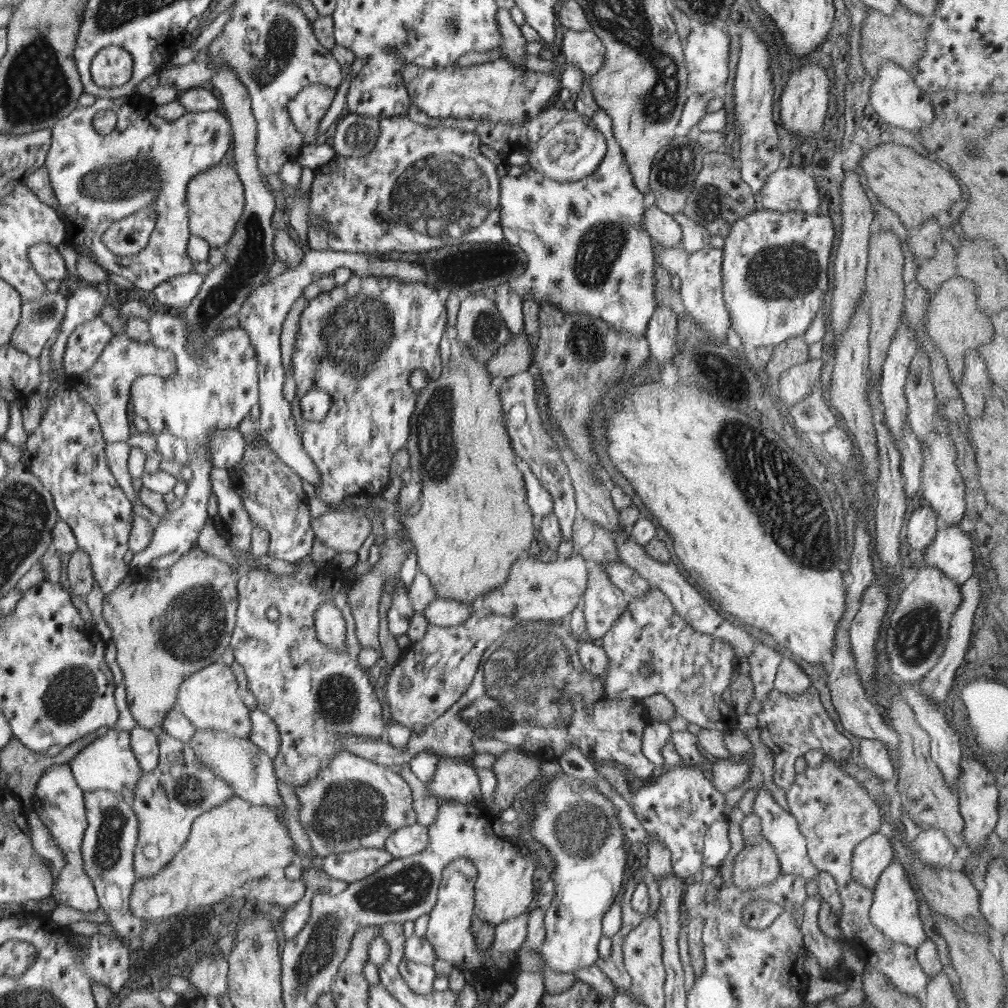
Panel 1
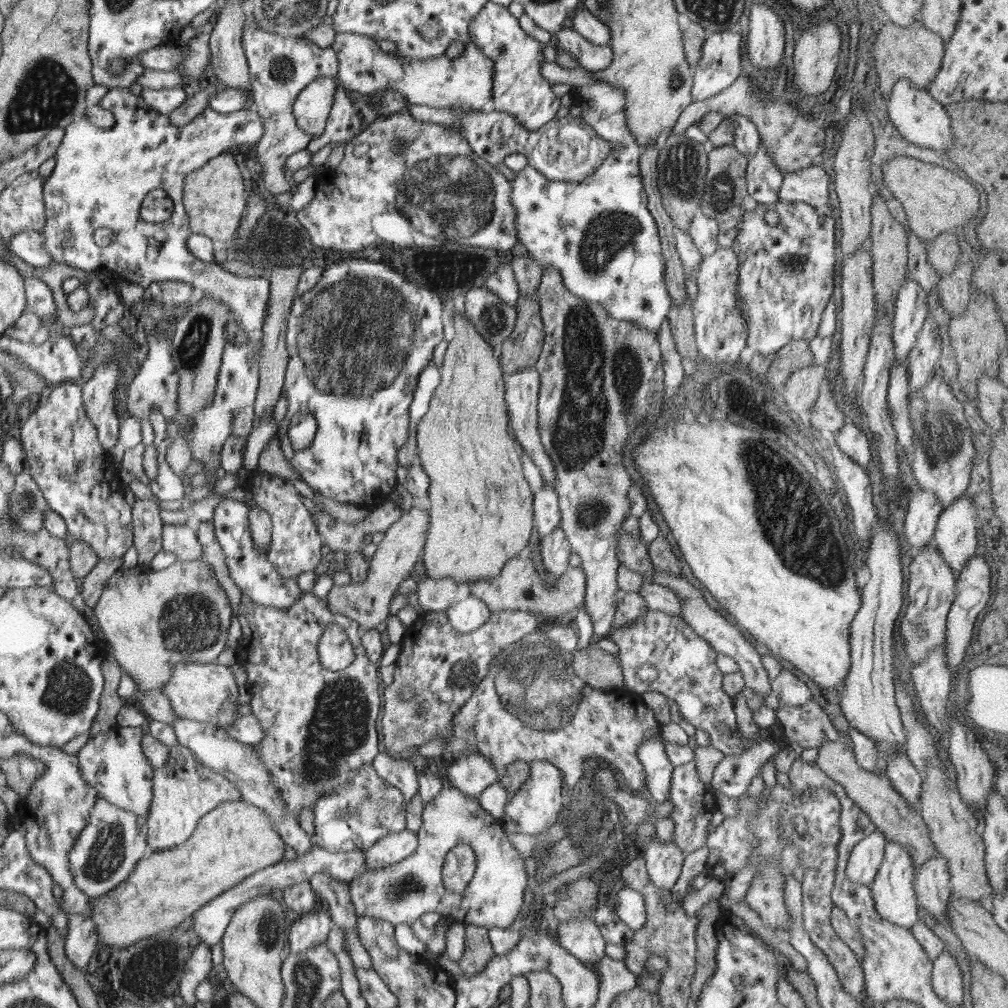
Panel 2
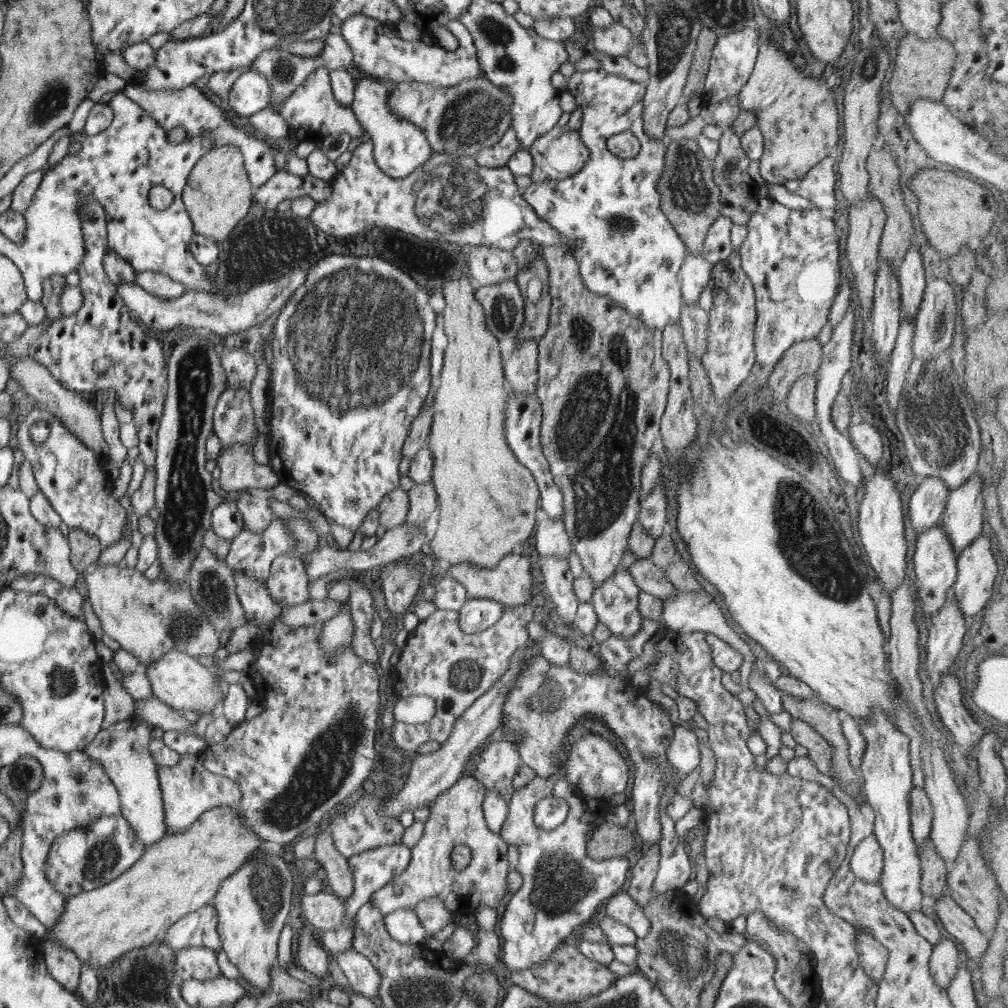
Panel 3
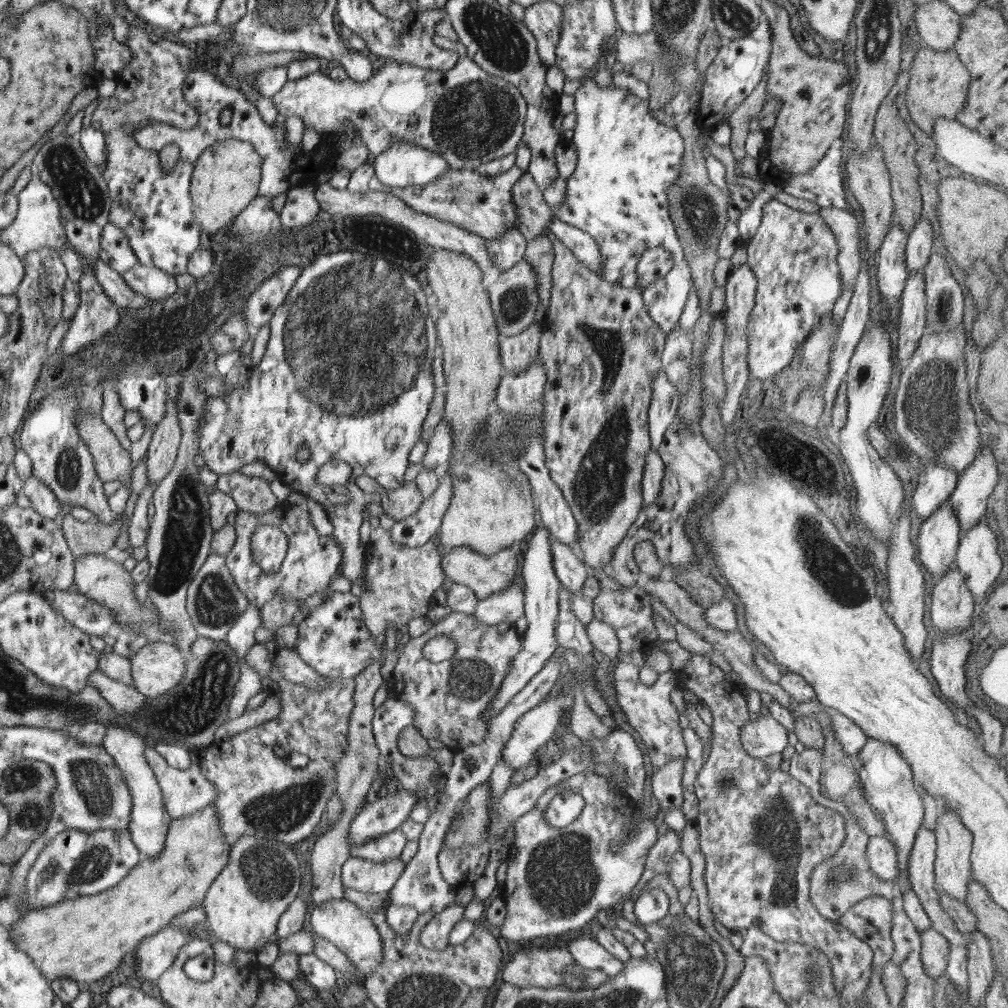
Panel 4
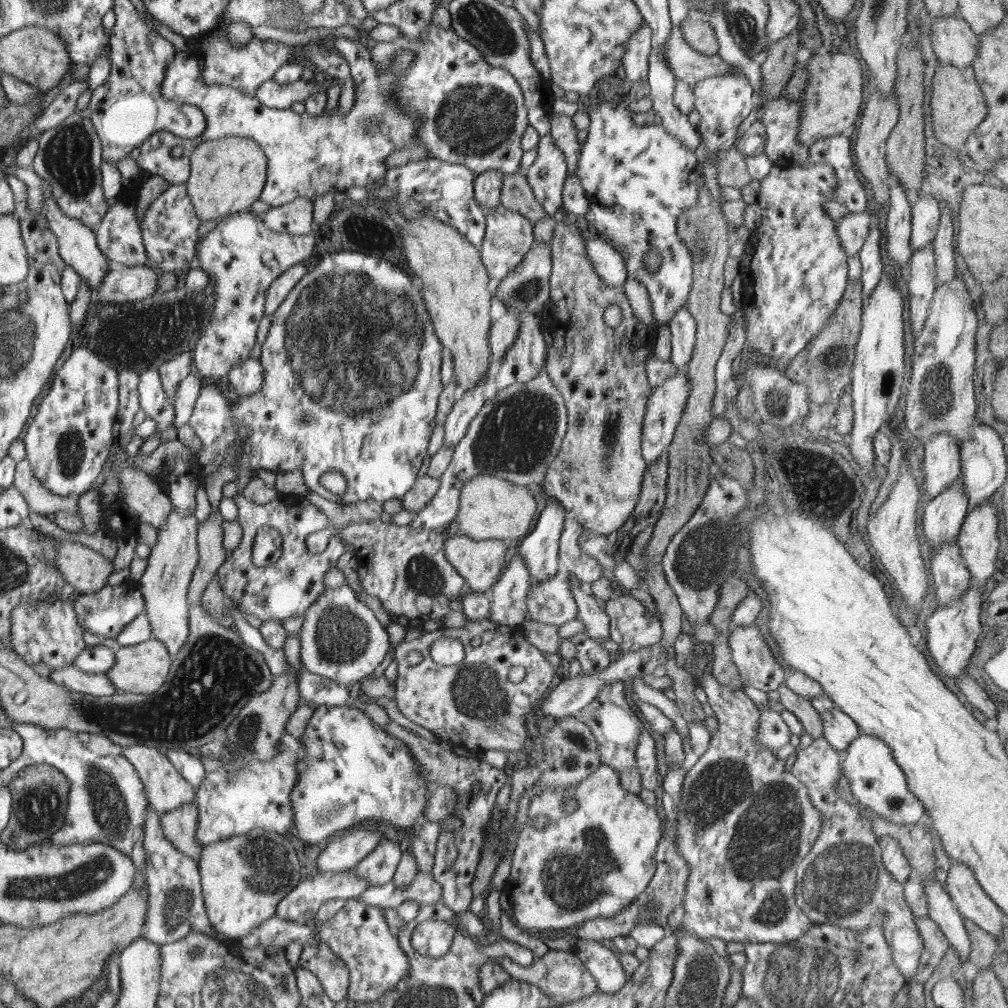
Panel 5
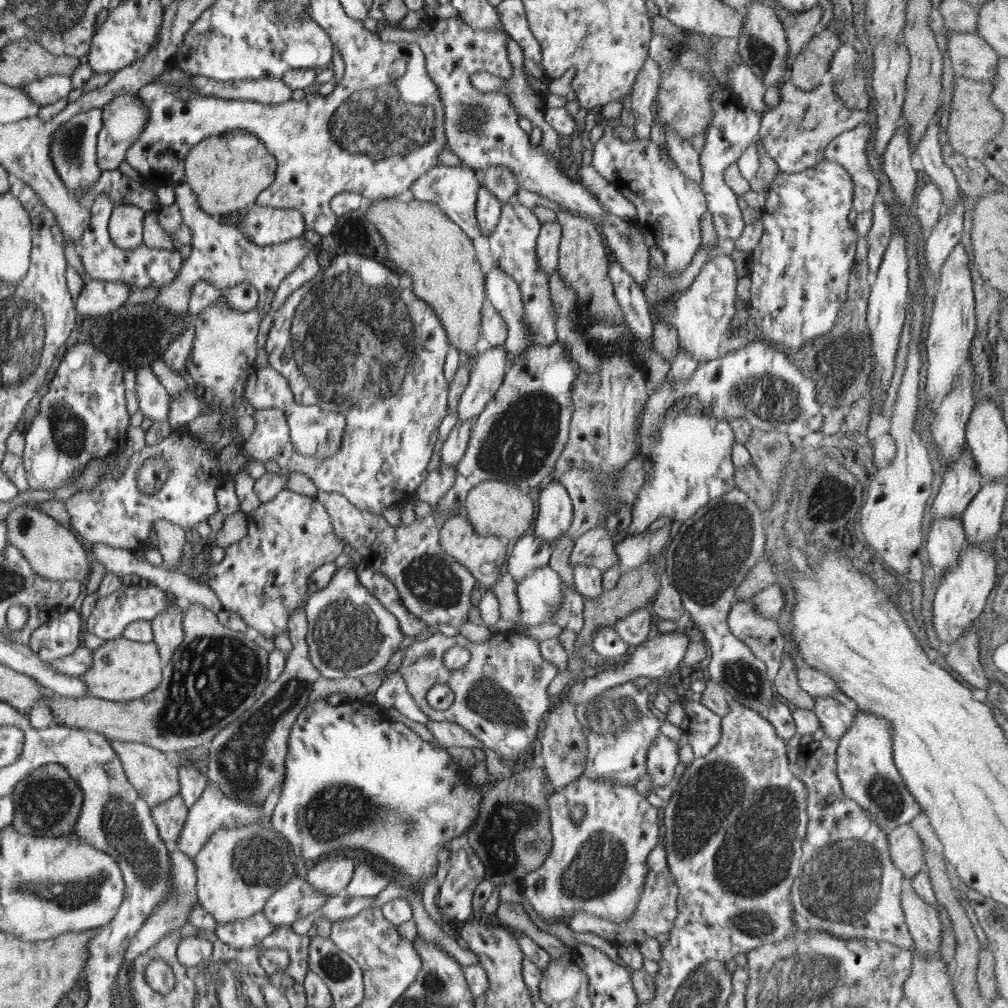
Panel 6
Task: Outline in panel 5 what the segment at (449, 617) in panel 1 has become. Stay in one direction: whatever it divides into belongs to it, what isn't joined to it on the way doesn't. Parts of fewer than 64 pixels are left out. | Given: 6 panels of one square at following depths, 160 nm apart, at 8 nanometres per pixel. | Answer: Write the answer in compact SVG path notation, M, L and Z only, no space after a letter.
M515 553L505 572L490 589L492 622L500 625L521 625L526 610L526 597L531 585L529 568L520 553Z

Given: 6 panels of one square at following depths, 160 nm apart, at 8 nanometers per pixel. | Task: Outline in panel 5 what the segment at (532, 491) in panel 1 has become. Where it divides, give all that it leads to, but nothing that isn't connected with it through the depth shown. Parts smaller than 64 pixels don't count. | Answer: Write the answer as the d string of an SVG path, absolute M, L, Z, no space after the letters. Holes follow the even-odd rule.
M562 570L566 582L568 582L574 595L578 618L584 623L586 636L592 640L599 638L611 638L609 631L610 617L605 613L602 602L598 601L590 593L583 590L584 583L580 582L571 572ZM569 581L572 581L572 584Z

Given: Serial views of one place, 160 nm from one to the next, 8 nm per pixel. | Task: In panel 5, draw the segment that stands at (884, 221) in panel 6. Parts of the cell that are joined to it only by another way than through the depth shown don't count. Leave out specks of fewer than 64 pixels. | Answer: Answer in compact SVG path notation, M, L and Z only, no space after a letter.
M872 224L869 235L864 246L860 250L860 262L862 264L861 283L863 284L863 298L866 300L869 294L875 291L875 286L879 283L882 268L882 248L880 248L880 238L882 231L876 224Z

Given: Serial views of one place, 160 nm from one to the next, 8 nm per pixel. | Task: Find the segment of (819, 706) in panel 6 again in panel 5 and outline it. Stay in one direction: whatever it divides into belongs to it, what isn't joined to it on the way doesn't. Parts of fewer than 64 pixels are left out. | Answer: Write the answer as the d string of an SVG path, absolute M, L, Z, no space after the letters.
M836 706L821 714L823 738L839 753L848 749L860 736L861 730L855 720L841 712Z

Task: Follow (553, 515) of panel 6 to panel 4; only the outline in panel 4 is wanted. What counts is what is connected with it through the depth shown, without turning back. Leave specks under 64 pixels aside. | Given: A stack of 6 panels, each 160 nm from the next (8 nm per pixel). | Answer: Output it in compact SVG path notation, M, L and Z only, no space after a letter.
M544 527L536 530L535 534L528 539L528 544L522 556L524 564L522 564L521 579L524 580L524 612L527 618L525 632L522 634L522 647L512 658L512 667L508 670L508 675L501 680L500 691L494 696L494 701L490 706L484 709L482 718L486 722L490 722L494 717L498 716L508 702L512 700L522 688L526 688L529 682L544 669L545 663L556 652L558 647L555 628L559 617L559 591L561 590L561 582L556 576L553 567L551 538L549 530Z

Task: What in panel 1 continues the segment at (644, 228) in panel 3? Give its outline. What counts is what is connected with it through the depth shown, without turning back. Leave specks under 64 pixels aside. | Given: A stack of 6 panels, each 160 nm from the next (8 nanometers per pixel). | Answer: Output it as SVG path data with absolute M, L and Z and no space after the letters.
M598 107L590 122L601 132L607 151L600 166L587 178L574 183L558 183L533 169L528 162L520 166L504 161L497 166L500 226L505 240L511 246L521 248L528 257L527 269L508 284L519 294L522 302L528 293L532 293L540 304L552 301L564 312L586 313L600 318L614 330L644 334L657 307L655 267L658 266L652 250L654 242L642 228L642 215L646 208L644 196L636 190L629 164L613 135L612 119Z

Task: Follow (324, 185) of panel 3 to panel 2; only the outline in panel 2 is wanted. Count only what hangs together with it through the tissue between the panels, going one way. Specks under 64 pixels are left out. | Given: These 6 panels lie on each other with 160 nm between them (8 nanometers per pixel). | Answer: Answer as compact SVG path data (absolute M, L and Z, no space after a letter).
M248 17L243 28L243 46L250 67L254 108L264 119L264 134L258 142L256 156L264 168L264 184L274 196L292 190L284 175L285 162L296 151L307 148L312 138L301 134L293 115L293 104L300 91L318 77L335 77L339 71L336 51L332 46L320 48L306 36L284 36L259 28L253 17Z

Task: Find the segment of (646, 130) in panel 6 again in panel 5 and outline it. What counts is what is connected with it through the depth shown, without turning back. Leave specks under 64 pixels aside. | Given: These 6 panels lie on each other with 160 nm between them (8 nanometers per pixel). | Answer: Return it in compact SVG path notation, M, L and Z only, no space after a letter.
M643 20L641 28L627 42L623 59L621 60L626 73L626 80L636 82L647 82L649 80L649 54L651 51L652 31L648 23Z

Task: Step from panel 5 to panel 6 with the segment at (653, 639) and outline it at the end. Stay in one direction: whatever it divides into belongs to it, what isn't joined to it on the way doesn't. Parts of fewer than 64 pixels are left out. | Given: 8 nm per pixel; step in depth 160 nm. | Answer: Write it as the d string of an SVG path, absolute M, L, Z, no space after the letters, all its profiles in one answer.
M644 607L623 616L612 628L618 636L632 646L640 646L646 639L654 635L650 608Z

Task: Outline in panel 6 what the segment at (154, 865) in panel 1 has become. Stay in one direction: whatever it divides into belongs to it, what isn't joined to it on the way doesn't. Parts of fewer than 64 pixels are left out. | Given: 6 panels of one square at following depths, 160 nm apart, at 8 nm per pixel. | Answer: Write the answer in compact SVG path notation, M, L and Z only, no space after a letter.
M110 740L110 746L118 755L127 778L136 786L143 800L150 804L151 808L179 796L179 766L173 756L140 742Z

